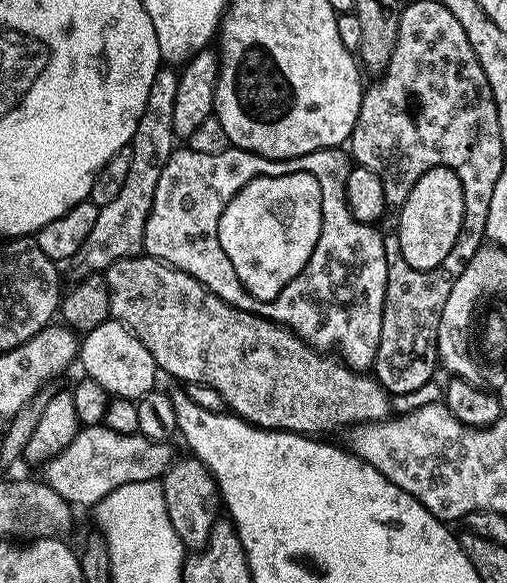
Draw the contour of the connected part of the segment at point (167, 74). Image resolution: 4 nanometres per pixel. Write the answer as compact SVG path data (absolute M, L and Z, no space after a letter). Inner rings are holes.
M174 68L158 69L156 80L152 80L152 88L148 91L148 104L144 104L144 112L140 112L136 132L130 141L132 165L128 167L124 188L120 188L120 193L110 203L99 206L92 233L88 235L88 240L84 240L78 253L76 265L82 269L83 275L105 272L116 260L143 253L144 224L154 203L156 184L160 180L160 172L164 172L164 164L168 164L176 149L172 111L176 104L177 83L178 70Z

